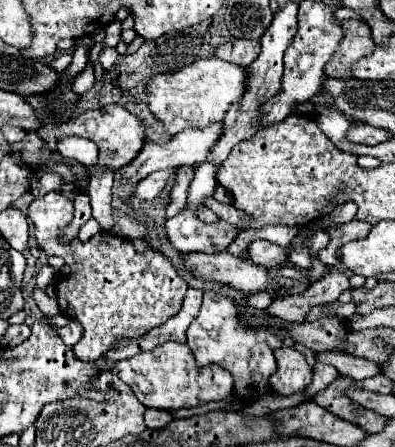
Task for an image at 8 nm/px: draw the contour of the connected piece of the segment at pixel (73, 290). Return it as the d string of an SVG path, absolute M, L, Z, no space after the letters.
M58 192L34 200L28 208L28 218L36 226L38 246L46 254L56 254L66 260L56 280L56 294L60 312L84 326L84 336L74 346L74 354L84 362L94 362L100 360L104 352L112 350L118 340L138 340L176 316L188 286L164 254L152 248L148 248L146 254L138 254L130 240L116 234L100 232L88 242L74 240L70 244L60 244L56 234L72 222L72 216L72 200Z

